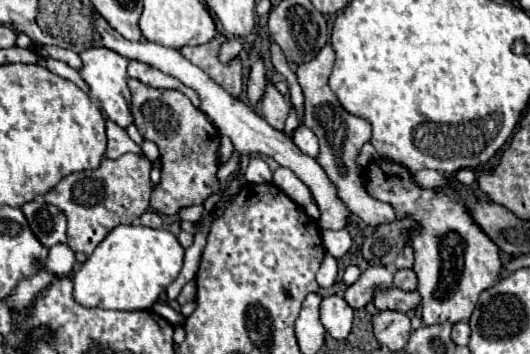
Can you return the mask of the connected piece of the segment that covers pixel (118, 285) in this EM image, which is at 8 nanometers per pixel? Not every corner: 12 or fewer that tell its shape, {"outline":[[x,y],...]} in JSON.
{"outline":[[117,226],[73,274],[85,308],[149,310],[179,276],[167,230]]}

